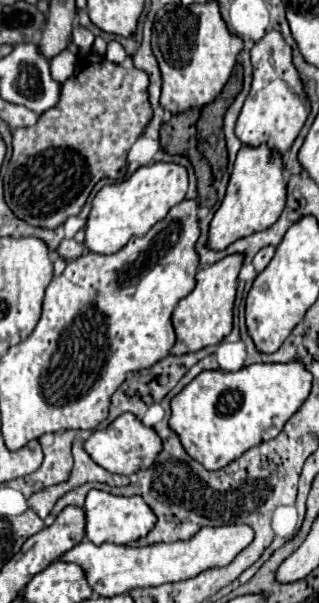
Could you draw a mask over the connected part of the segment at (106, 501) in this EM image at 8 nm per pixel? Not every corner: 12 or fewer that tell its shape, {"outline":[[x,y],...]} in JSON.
{"outline":[[90,490],[86,538],[98,546],[146,536],[156,516],[142,496]]}

